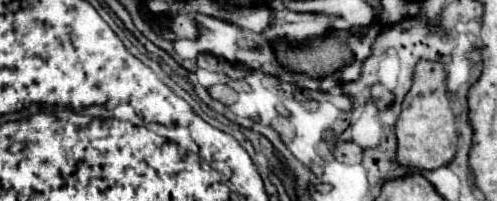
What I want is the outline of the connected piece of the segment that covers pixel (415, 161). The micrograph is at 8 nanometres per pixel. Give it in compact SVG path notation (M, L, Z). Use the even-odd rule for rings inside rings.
M418 61L412 77L412 87L402 101L402 113L396 121L398 149L394 161L410 169L438 169L454 159L458 133L454 127L452 103L446 91L444 65L436 61Z

